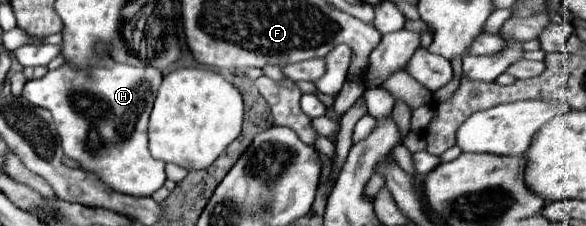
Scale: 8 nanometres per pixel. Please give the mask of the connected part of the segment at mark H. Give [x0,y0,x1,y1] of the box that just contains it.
[22,43,164,197]

